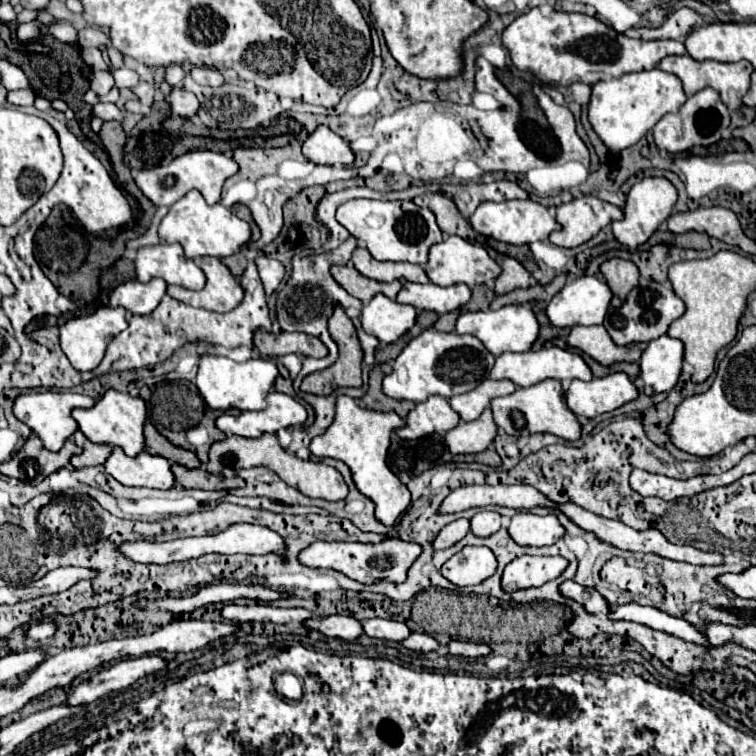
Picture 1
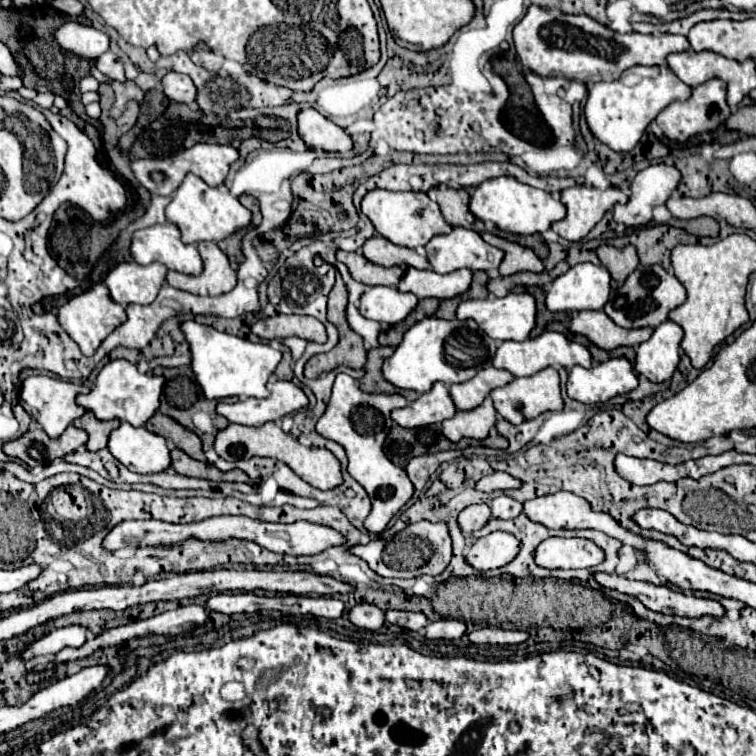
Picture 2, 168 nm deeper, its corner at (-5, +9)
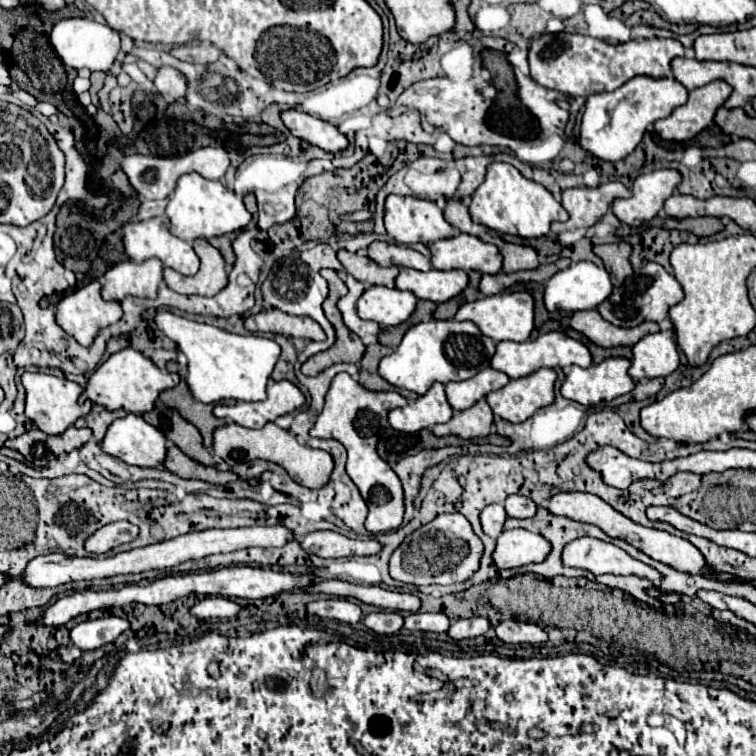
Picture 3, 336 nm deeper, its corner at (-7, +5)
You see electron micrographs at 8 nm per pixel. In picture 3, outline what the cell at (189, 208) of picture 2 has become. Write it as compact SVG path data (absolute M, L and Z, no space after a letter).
M197 172L185 174L177 180L177 186L169 196L167 216L171 220L171 234L185 242L193 242L195 238L209 240L213 236L241 230L251 222L251 212L233 190L229 190L221 180L207 180Z

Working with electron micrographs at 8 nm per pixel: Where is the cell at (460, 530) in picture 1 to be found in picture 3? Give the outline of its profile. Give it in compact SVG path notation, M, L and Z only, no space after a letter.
M489 504L489 506L481 512L483 530L485 530L491 538L497 538L497 536L503 532L505 520L507 520L507 514L505 514L505 506L503 506L503 504Z

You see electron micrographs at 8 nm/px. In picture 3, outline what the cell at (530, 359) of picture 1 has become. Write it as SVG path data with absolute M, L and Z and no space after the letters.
M547 332L541 334L537 340L527 340L527 342L497 342L497 350L491 358L491 366L495 370L505 372L509 378L523 378L539 368L565 368L573 364L581 368L589 368L591 354L583 342L573 340L563 332Z

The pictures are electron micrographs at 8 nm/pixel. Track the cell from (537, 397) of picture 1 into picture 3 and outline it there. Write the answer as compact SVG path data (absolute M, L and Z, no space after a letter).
M539 368L529 376L509 380L507 386L489 392L485 400L489 402L493 414L509 422L525 422L535 410L553 404L553 384L557 380L555 370Z

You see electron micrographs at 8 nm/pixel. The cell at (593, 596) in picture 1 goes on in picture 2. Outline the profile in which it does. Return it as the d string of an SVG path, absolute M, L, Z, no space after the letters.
M593 572L593 578L601 586L609 590L617 590L621 594L629 594L637 598L645 608L661 614L677 614L683 618L701 618L701 616L719 618L719 614L723 614L723 606L719 602L685 596L681 592L669 590L667 586L653 586L653 584L627 580L617 574L605 574L605 572Z

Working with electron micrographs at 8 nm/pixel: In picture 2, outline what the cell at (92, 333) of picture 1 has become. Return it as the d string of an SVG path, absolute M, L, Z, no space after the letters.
M97 284L91 290L71 298L65 306L59 308L59 324L63 326L63 330L71 336L71 340L79 346L79 350L85 356L93 356L95 350L99 348L99 344L107 338L107 334L111 334L111 330L115 330L115 326L125 322L125 308L121 304L117 304L111 296L105 284Z

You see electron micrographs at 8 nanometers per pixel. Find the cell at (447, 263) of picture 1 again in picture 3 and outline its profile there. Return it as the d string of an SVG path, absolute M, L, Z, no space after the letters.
M459 234L455 238L437 240L437 242L429 244L429 250L431 250L431 264L433 264L435 270L455 270L455 268L461 268L465 272L477 270L481 274L497 274L497 272L501 272L501 254L499 254L497 246L487 244L487 242L479 240L477 236Z

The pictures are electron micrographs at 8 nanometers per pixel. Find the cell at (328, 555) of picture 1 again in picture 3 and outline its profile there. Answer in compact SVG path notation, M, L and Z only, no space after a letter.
M439 514L429 524L409 534L403 544L393 552L389 560L389 574L407 584L457 584L469 580L481 562L485 546L481 538L471 530L471 522L459 514Z

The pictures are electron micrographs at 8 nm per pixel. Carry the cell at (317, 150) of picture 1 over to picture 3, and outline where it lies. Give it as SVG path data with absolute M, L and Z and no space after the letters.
M285 110L285 112L281 112L281 120L291 130L293 136L297 136L313 146L319 146L327 152L333 152L333 154L341 152L349 144L347 138L333 124L329 124L321 118L309 116L305 112Z

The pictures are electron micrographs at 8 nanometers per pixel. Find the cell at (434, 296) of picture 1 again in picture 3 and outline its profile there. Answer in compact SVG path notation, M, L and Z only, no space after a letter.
M401 268L395 278L395 286L399 290L409 290L421 300L431 300L435 304L447 302L455 298L467 286L467 274L463 270L427 270L419 272L413 268Z

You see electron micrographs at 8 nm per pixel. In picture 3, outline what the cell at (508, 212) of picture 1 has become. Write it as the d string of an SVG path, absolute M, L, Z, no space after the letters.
M493 162L487 166L485 182L475 190L469 212L477 224L483 224L501 234L513 234L521 238L541 238L549 232L551 222L565 222L569 218L567 210L553 198L547 188L535 180L525 178L513 164L507 162Z

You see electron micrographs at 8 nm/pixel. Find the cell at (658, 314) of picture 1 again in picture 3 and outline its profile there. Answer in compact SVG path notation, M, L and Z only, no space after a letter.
M647 262L639 274L629 276L619 288L613 290L613 294L601 302L601 306L597 306L599 314L611 322L613 326L621 326L621 328L633 328L641 322L661 322L665 320L669 314L667 310L677 304L683 298L683 288L677 282L677 278L673 274L669 274L661 264L657 262Z

